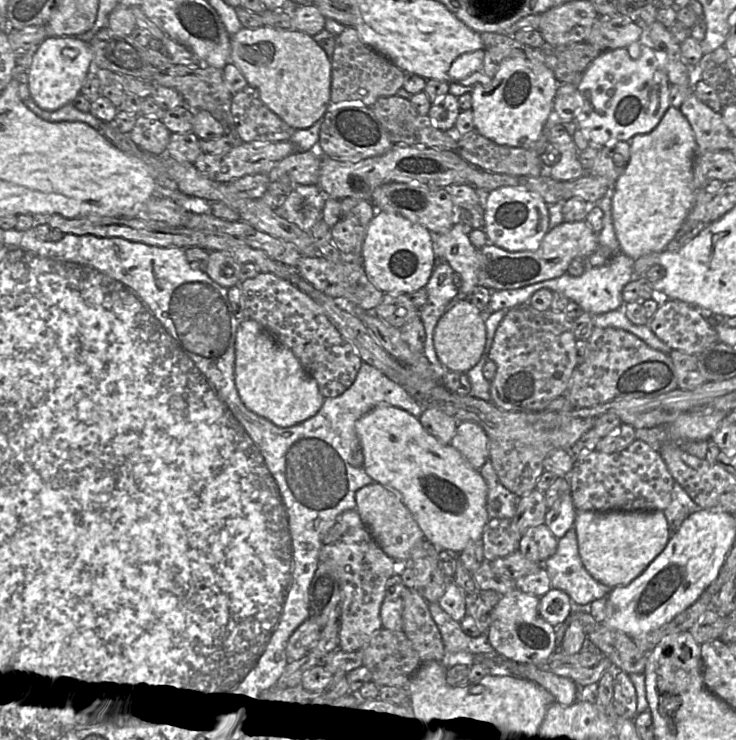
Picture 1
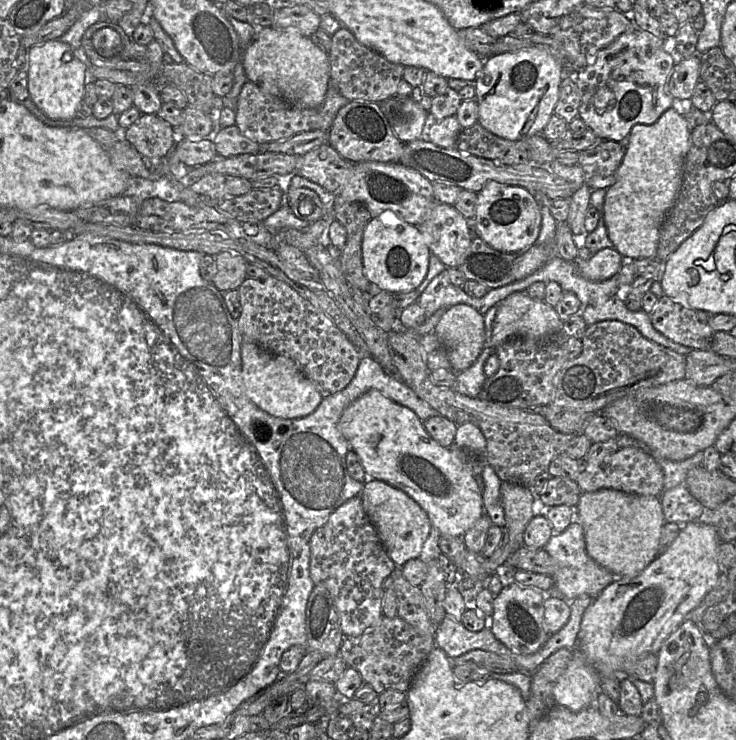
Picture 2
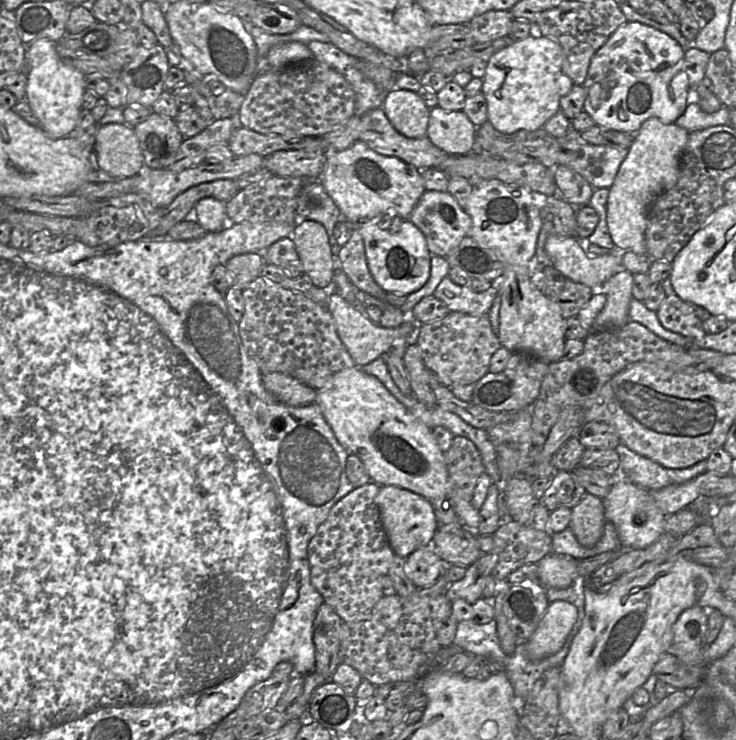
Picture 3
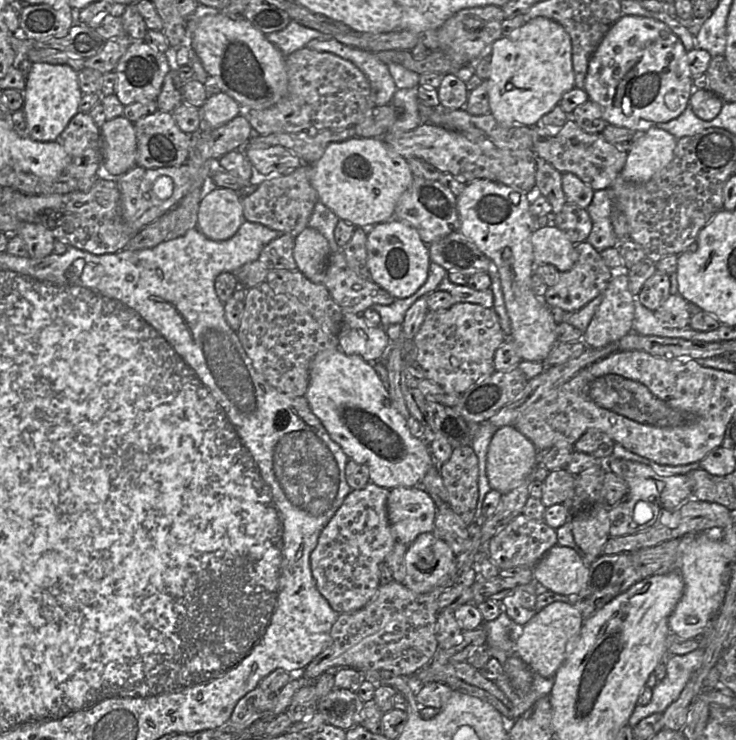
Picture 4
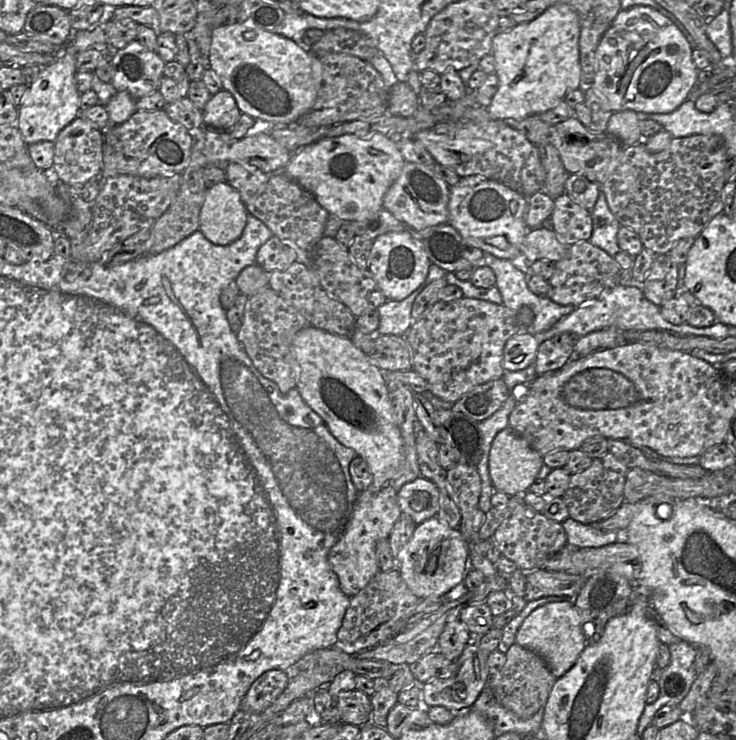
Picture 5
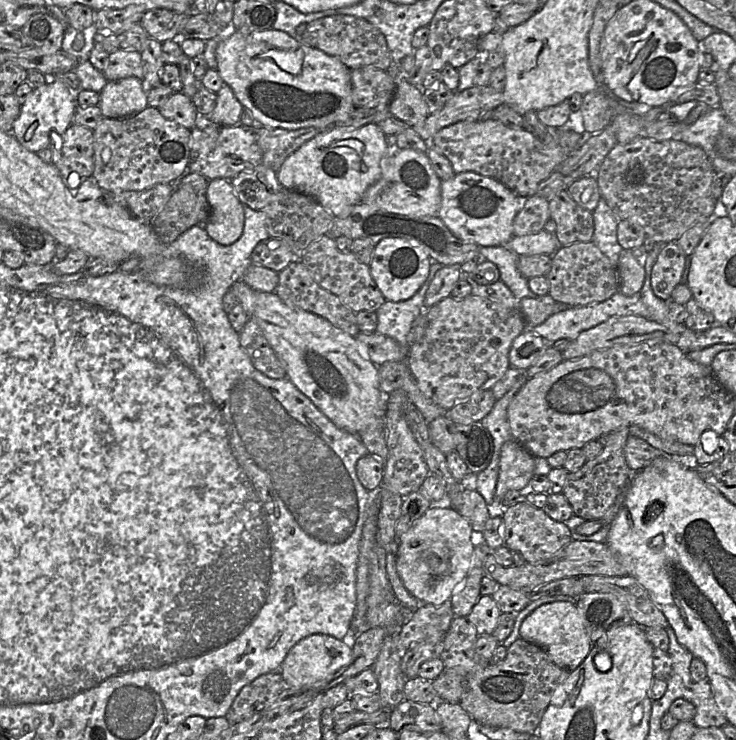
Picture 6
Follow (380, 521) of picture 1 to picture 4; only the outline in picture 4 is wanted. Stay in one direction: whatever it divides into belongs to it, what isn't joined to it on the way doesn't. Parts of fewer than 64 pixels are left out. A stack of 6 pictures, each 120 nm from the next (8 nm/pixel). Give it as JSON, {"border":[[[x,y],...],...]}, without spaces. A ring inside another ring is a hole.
{"border":[[[397,486],[387,497],[387,515],[396,541],[409,546],[420,534],[434,531],[437,507],[419,487]]]}

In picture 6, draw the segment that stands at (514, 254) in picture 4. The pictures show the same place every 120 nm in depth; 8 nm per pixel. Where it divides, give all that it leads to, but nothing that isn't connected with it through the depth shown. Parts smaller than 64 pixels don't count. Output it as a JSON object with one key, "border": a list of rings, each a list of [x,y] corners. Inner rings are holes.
{"border":[[[462,172],[441,182],[441,204],[437,216],[454,236],[465,242],[479,247],[503,246],[513,236],[513,221],[523,200],[493,178]]]}

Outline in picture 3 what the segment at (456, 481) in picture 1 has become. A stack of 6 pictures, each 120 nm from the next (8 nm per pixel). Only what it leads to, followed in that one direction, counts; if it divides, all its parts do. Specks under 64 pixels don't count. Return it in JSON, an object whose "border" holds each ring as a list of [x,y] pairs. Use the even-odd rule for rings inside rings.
{"border":[[[360,367],[343,369],[331,376],[316,391],[316,402],[332,428],[337,440],[350,453],[363,462],[371,481],[380,486],[395,485],[416,493],[431,504],[437,500],[448,500],[457,515],[460,525],[468,529],[477,529],[480,512],[471,502],[460,498],[453,489],[446,463],[445,453],[439,448],[431,428],[417,419],[399,402],[375,376],[364,372]]]}

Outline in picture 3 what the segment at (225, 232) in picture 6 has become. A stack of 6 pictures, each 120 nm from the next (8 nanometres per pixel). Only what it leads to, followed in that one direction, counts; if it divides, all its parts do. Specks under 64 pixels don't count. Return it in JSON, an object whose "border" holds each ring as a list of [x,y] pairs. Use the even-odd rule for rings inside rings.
{"border":[[[206,197],[197,202],[186,220],[199,223],[208,233],[220,232],[235,223],[226,214],[226,202]]]}

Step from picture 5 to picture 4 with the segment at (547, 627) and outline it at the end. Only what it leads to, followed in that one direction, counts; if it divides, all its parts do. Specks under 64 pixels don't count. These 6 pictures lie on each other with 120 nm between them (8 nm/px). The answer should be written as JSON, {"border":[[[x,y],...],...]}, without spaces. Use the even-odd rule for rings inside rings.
{"border":[[[564,602],[550,603],[522,626],[522,633],[515,642],[514,653],[534,673],[545,678],[552,677],[570,653],[579,636],[583,621],[581,613],[571,604]]]}

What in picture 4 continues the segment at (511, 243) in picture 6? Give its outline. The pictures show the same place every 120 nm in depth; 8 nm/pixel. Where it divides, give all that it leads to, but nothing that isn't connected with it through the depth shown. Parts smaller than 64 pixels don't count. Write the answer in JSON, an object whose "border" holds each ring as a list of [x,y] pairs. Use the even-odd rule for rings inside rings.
{"border":[[[556,226],[534,231],[531,236],[536,265],[551,264],[559,272],[570,270],[578,260],[575,244]]]}

